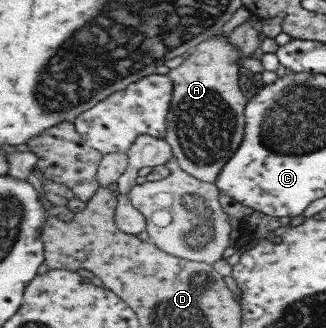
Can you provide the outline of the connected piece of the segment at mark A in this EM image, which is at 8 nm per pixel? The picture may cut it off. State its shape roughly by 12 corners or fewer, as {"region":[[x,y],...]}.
{"region":[[218,35],[173,82],[163,140],[214,183],[243,139],[244,55]]}

